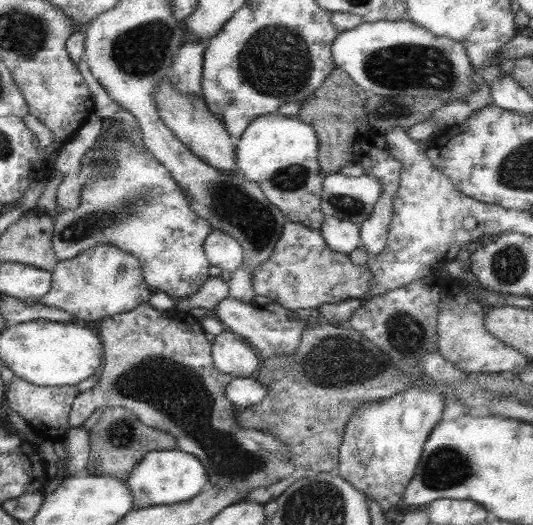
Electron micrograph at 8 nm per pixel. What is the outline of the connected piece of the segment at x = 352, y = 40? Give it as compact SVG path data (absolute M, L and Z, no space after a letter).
M409 20L361 22L351 30L339 32L331 46L331 60L365 94L375 96L431 96L441 98L443 104L451 104L481 88L471 74L463 44L435 36Z

